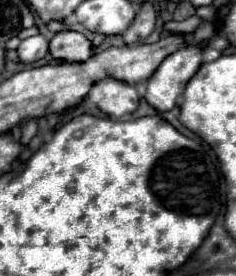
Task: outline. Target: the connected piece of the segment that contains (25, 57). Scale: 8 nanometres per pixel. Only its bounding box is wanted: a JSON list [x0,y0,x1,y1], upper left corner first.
[18,34,48,66]

